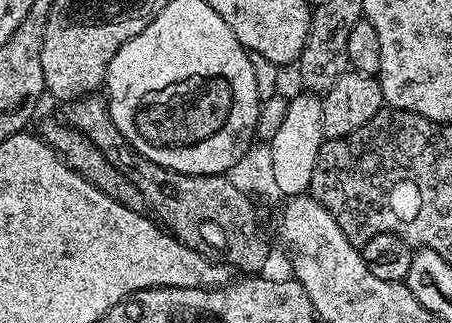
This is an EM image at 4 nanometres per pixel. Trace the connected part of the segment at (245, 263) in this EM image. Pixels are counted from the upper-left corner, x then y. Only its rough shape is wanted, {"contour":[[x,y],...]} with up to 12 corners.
{"contour":[[102,95],[62,119],[147,199],[176,240],[236,273],[262,273],[252,197],[226,175],[149,162],[117,130]]}

